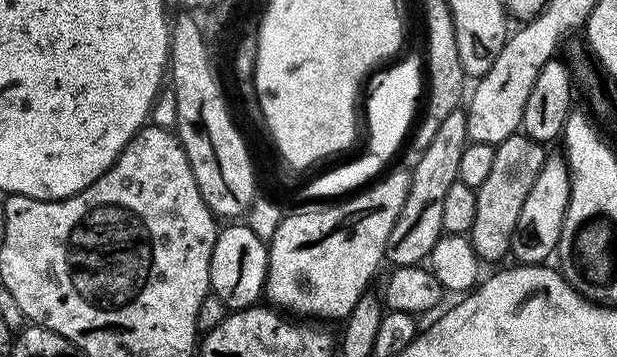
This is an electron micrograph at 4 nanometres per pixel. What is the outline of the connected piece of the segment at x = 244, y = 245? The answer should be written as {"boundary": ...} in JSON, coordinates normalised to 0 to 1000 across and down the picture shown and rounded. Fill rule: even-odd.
{"boundary":[[[370,627],[350,658],[347,706],[340,717],[337,784],[348,832],[358,835],[371,871],[395,868],[423,843],[428,787],[434,770],[434,678],[415,658],[400,627]]]}

